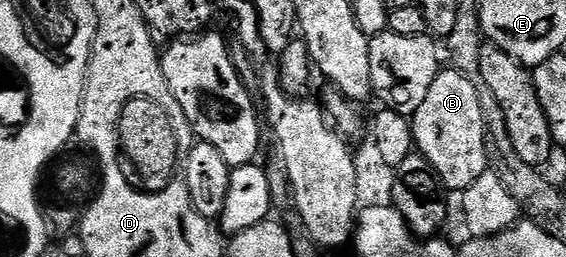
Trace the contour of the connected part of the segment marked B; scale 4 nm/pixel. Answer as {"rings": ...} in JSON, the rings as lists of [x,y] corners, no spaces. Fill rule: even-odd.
{"rings":[[[443,68],[436,75],[424,103],[412,114],[412,124],[417,152],[430,160],[443,186],[447,190],[465,191],[488,169],[492,149],[488,144],[487,110],[482,107],[479,86],[474,86],[461,68],[453,68]]]}

